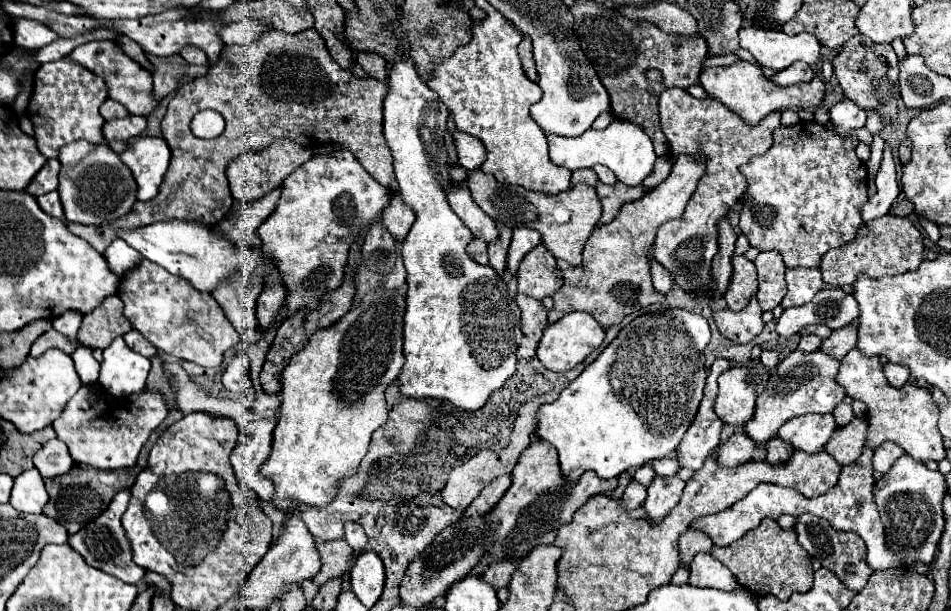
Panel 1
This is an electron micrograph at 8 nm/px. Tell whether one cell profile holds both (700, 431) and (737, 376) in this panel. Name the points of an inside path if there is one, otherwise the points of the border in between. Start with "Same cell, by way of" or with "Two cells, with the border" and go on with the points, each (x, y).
Two cells, with the border (724, 423), (717, 416), (717, 414), (715, 414), (714, 405), (715, 400), (718, 396), (719, 376), (723, 372), (730, 370), (731, 366)

